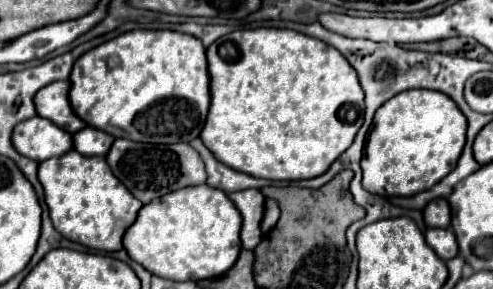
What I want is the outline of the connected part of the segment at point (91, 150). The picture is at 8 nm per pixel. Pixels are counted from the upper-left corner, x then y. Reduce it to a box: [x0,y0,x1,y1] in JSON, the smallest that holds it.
[73,128,113,156]

